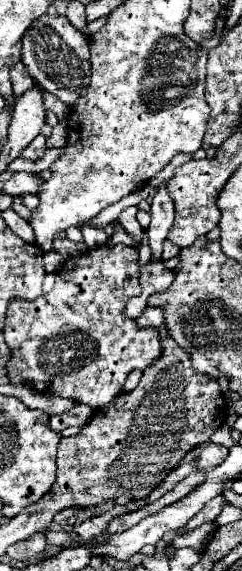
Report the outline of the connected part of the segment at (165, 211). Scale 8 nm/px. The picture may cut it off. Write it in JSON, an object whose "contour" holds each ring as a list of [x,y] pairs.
{"contour":[[[161,185],[157,189],[157,193],[153,195],[153,201],[151,201],[151,222],[149,227],[145,229],[147,237],[149,237],[149,247],[151,247],[151,261],[159,261],[161,259],[161,247],[163,247],[163,241],[167,237],[167,231],[169,227],[173,225],[173,215],[175,215],[175,209],[173,209],[173,203],[171,203],[171,197],[167,195],[167,189],[165,185]]]}

